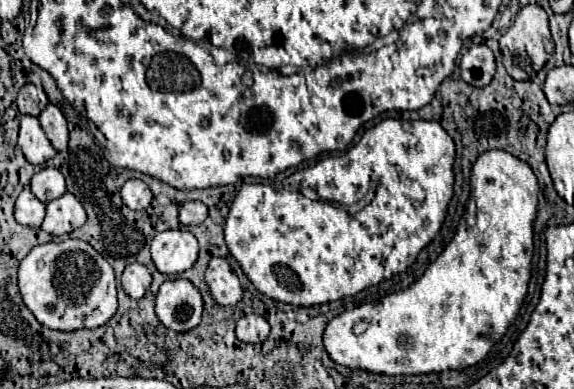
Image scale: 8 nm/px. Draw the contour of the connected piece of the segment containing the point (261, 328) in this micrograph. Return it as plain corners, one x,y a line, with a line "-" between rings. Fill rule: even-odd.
243,315
237,321
237,337
245,343
261,343
269,337
269,323
263,315

